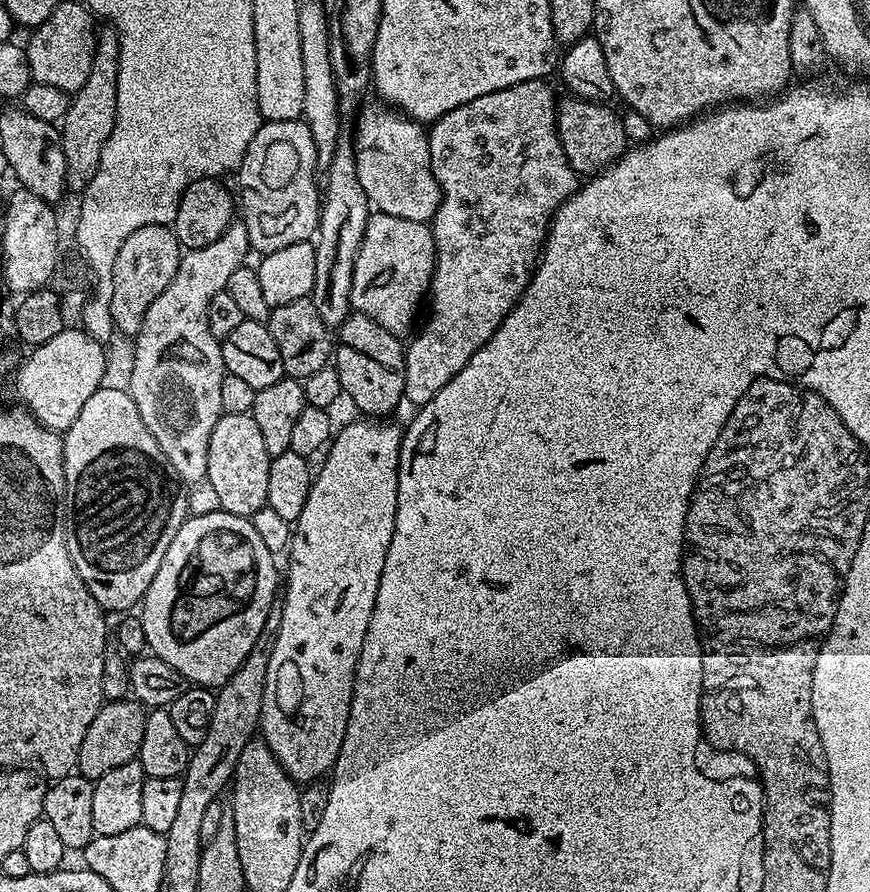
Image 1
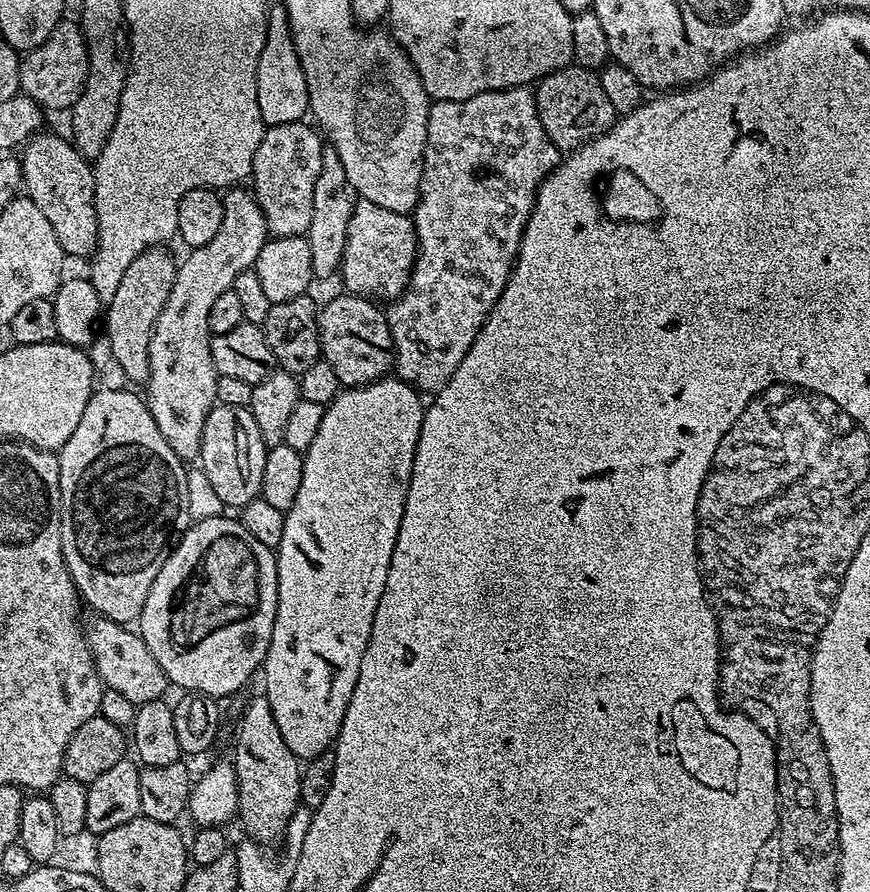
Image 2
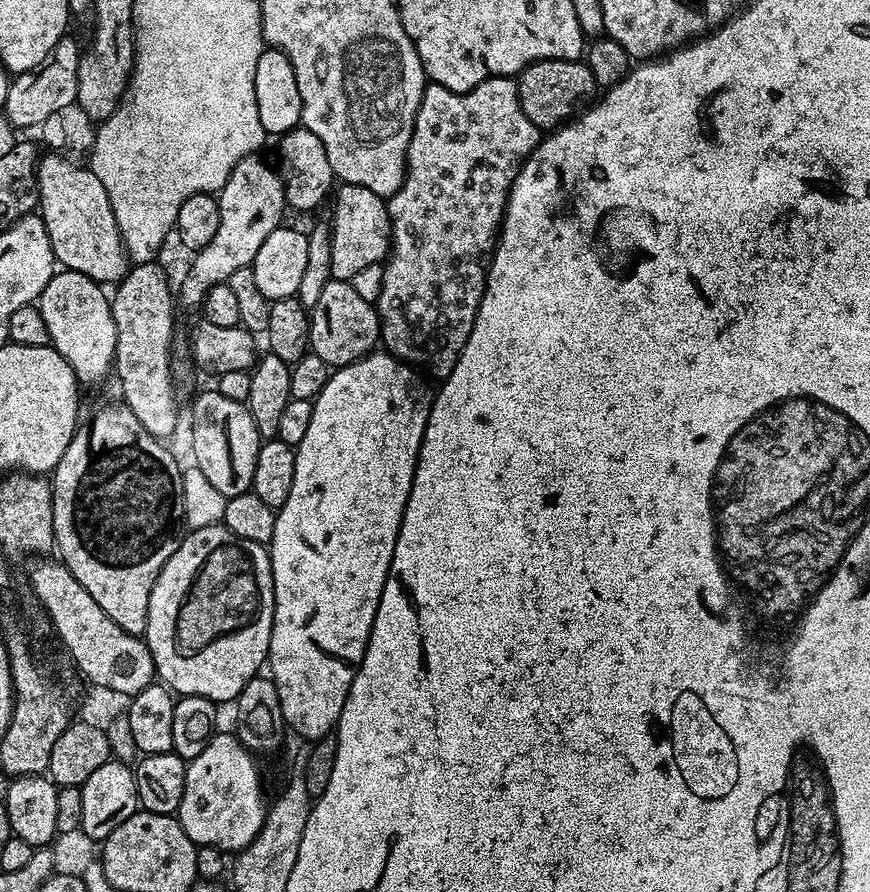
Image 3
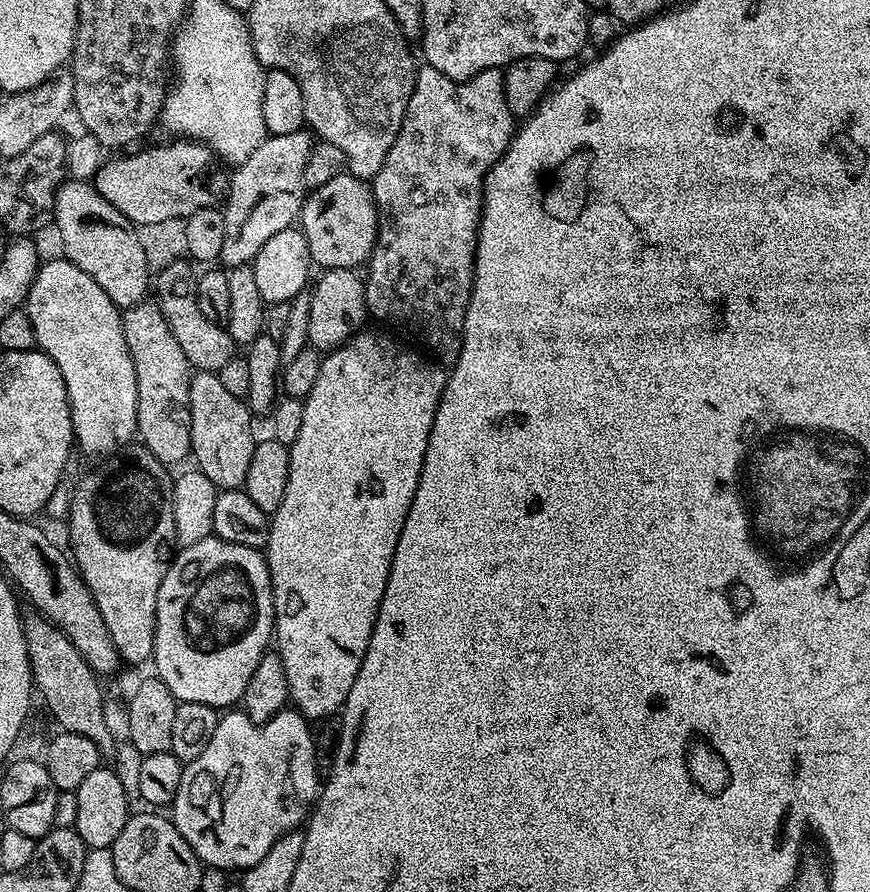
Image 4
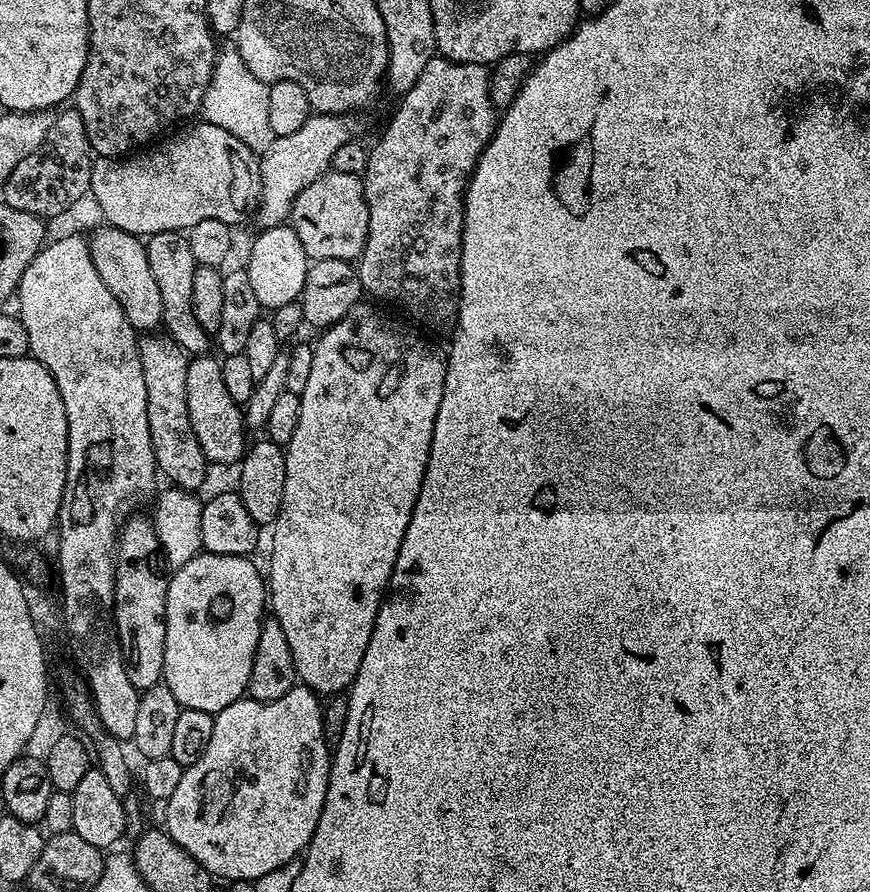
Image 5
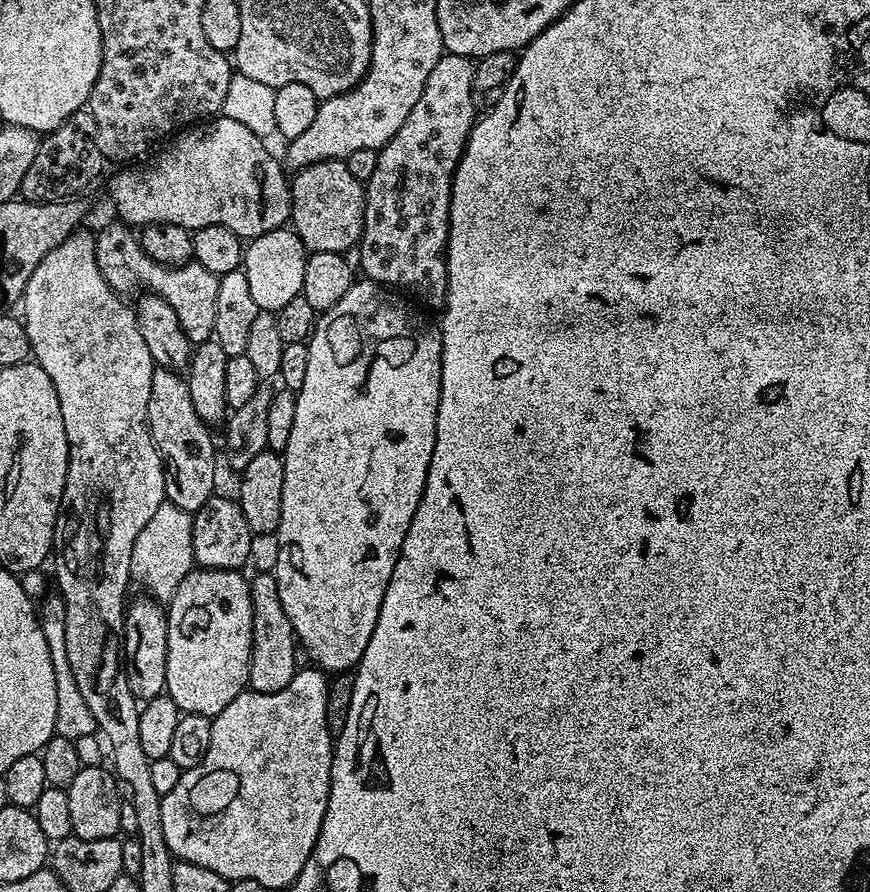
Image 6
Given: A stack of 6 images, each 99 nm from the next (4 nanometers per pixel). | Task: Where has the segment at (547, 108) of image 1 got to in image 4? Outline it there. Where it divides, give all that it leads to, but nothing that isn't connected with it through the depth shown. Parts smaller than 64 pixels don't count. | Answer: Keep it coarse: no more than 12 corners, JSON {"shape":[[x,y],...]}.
{"shape":[[417,67],[370,181],[364,301],[456,363],[501,69]]}

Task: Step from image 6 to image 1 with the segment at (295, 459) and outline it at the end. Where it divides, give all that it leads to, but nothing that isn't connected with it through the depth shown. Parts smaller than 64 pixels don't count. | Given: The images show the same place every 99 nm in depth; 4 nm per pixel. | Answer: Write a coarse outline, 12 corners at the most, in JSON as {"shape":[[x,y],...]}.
{"shape":[[401,425],[333,435],[288,546],[259,735],[336,766]]}

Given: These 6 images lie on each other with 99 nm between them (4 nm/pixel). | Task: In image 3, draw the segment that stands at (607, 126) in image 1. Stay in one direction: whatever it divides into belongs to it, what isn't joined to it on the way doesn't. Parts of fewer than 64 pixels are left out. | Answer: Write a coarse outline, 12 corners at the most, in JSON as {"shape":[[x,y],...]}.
{"shape":[[583,59],[539,60],[518,73],[526,118],[573,119],[598,92]]}

